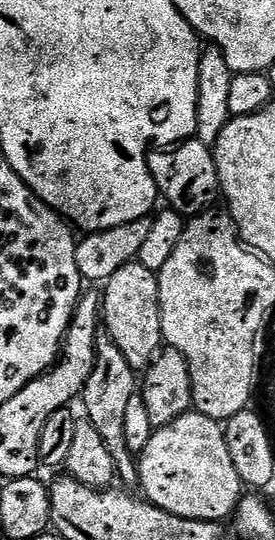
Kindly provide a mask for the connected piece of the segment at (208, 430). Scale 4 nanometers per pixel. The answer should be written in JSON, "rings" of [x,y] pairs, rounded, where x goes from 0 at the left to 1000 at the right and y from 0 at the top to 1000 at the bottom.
{"rings":[[[705,757],[622,780],[622,787],[567,793],[549,817],[535,817],[535,831],[520,831],[505,846],[505,902],[509,907],[527,907],[520,917],[538,930],[607,950],[636,950],[636,957],[756,969],[818,965],[829,954],[836,959],[884,922],[884,896],[869,876],[855,876],[855,859],[840,856],[815,789],[793,778],[731,769]]]}

